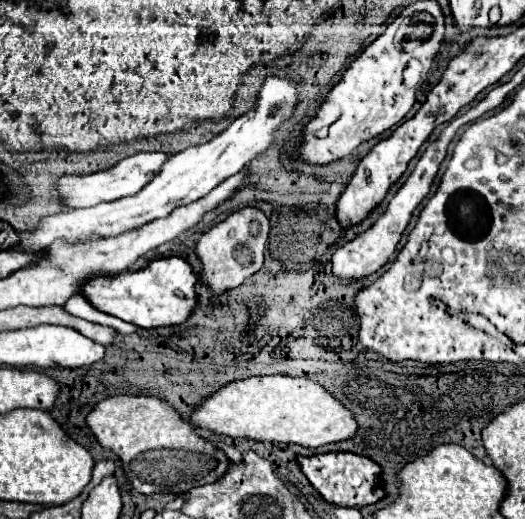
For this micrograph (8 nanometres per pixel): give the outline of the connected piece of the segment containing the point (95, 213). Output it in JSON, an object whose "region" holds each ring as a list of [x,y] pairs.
{"region":[[[266,76],[254,100],[254,108],[238,116],[224,132],[214,136],[210,142],[192,146],[174,154],[162,166],[162,172],[142,192],[138,192],[138,196],[128,196],[116,202],[98,204],[92,208],[68,210],[68,212],[42,218],[32,238],[22,240],[20,248],[26,252],[28,250],[32,252],[32,250],[46,250],[56,238],[76,242],[76,240],[84,240],[92,236],[116,236],[118,232],[126,232],[130,228],[136,228],[138,224],[146,224],[150,220],[168,216],[174,208],[190,204],[198,200],[200,196],[206,196],[222,180],[240,172],[252,158],[256,158],[258,154],[262,154],[264,150],[272,146],[276,132],[290,120],[290,116],[294,114],[298,106],[298,88],[300,88],[300,82],[292,78]]]}

